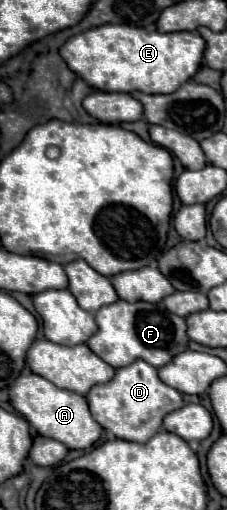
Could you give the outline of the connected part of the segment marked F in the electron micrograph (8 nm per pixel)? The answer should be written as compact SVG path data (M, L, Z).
M118 300L96 312L96 324L98 332L90 336L86 344L96 356L102 356L102 360L106 360L114 368L128 366L134 360L144 360L160 368L168 364L178 352L188 350L186 320L182 316L174 316L162 304L130 304L126 300Z

